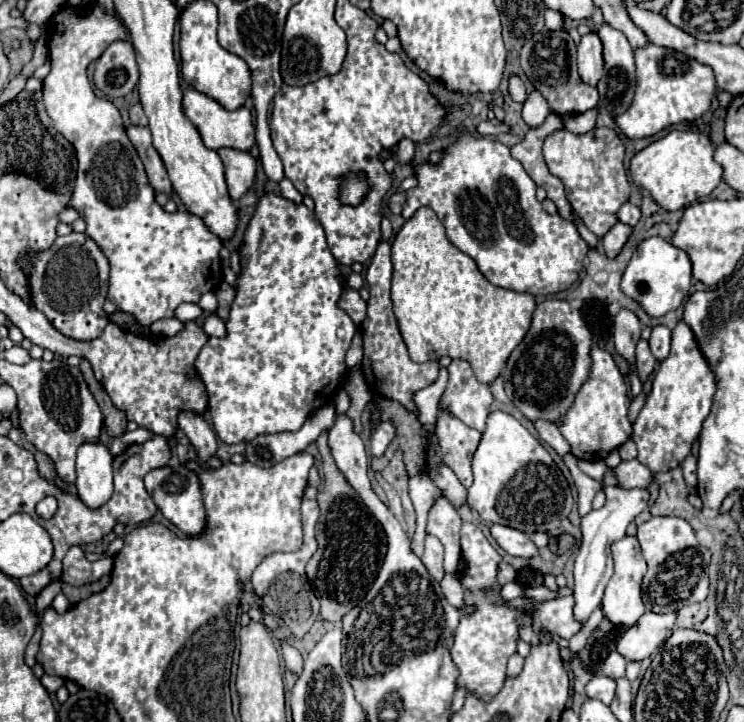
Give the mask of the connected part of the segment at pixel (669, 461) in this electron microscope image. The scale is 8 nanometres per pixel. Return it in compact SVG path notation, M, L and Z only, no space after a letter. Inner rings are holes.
M677 322L671 338L671 352L659 364L653 378L653 390L647 396L639 418L633 424L633 440L637 444L637 460L645 464L653 474L679 468L691 454L693 442L699 438L705 418L711 412L711 400L715 394L715 376L709 370L707 360L697 348L691 328L685 322Z

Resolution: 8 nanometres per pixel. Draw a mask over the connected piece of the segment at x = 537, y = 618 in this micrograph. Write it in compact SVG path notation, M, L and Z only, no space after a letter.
M573 596L539 602L531 612L531 620L535 632L547 628L551 634L559 634L561 638L571 638L581 630L581 624L573 620Z

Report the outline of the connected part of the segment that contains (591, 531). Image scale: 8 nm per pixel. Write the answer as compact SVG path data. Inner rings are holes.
M605 486L607 502L603 508L589 512L581 520L581 548L575 560L575 618L579 622L585 622L587 616L601 604L603 590L613 574L613 558L611 558L611 544L621 540L625 536L627 526L633 522L633 518L649 508L649 490L647 488L617 488L617 486Z

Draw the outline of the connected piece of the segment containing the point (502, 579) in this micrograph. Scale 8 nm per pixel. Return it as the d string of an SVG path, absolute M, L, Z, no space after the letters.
M501 562L499 564L499 570L497 570L497 584L503 586L503 584L511 582L513 578L515 578L515 570L507 562Z

